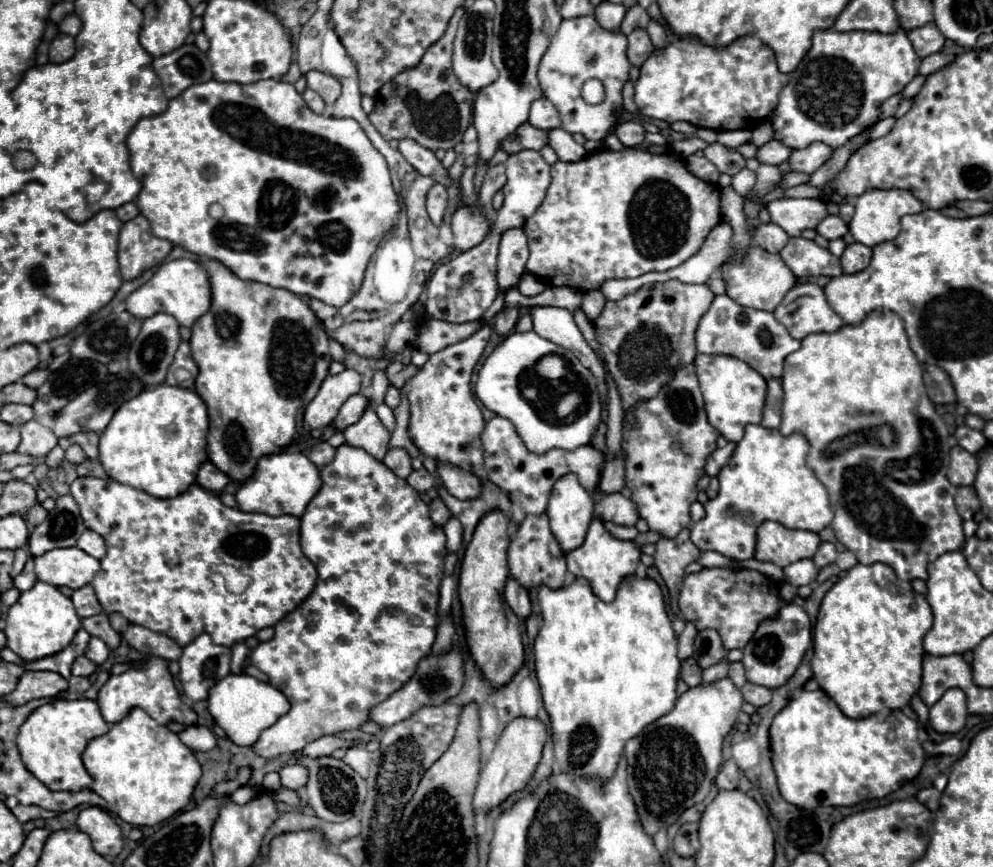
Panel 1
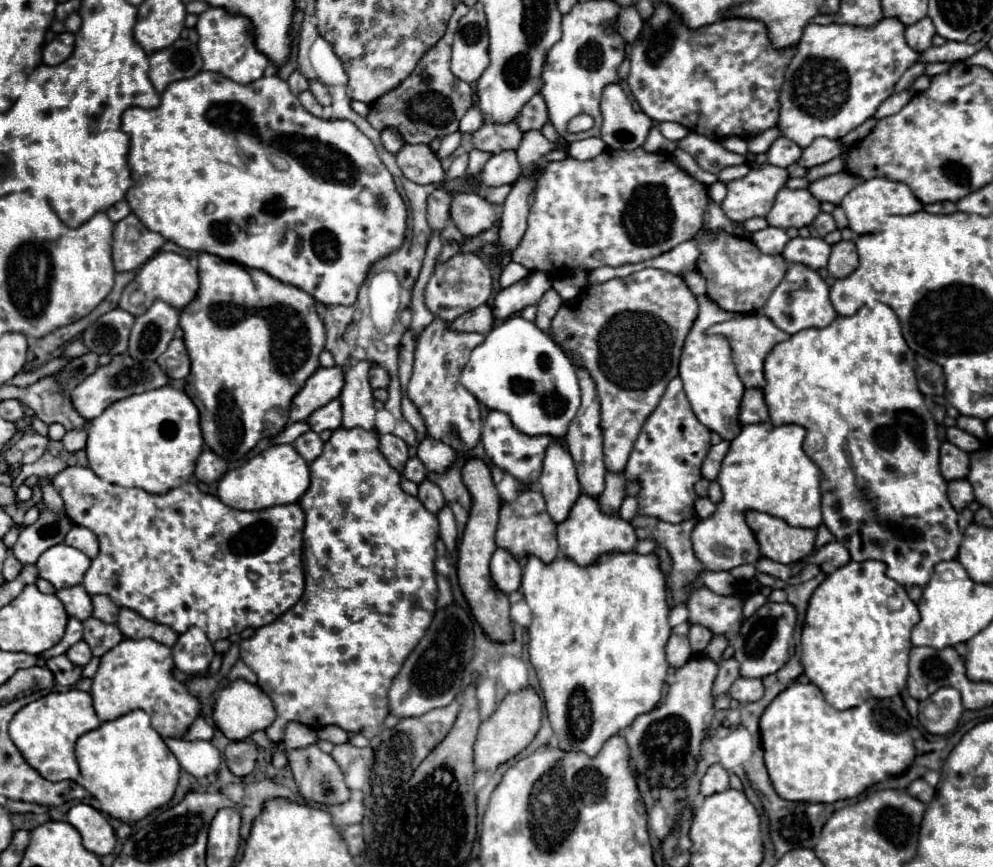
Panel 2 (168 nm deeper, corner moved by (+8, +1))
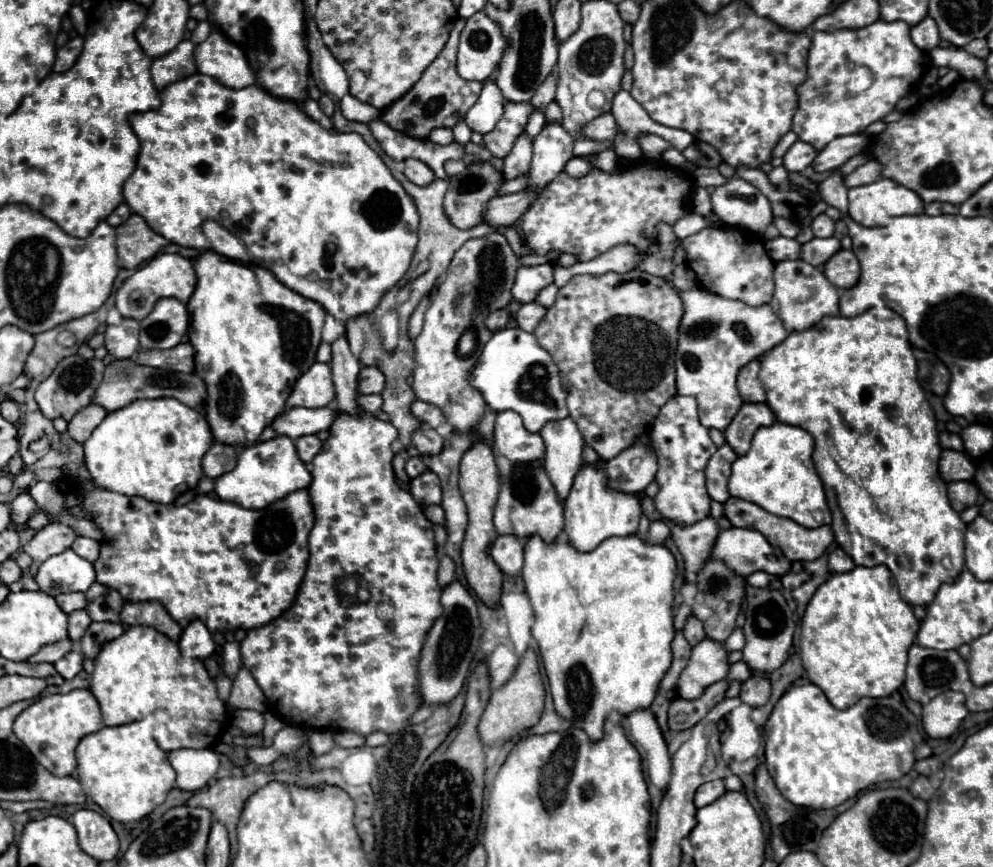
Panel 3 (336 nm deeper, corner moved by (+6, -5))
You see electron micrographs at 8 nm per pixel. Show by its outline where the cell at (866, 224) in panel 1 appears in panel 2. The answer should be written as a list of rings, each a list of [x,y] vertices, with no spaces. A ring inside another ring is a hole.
[[[872,178],[872,180],[860,182],[856,188],[852,188],[844,196],[840,206],[848,216],[850,230],[854,230],[856,234],[878,232],[882,228],[886,216],[890,214],[890,210],[900,210],[900,214],[914,214],[914,212],[922,210],[922,202],[912,194],[912,190],[908,186],[904,186],[902,182],[888,180],[888,178]]]

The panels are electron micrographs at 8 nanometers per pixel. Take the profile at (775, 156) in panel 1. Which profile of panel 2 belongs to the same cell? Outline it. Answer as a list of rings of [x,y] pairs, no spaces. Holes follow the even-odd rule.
[[[782,136],[770,146],[770,150],[768,150],[768,164],[788,168],[790,164],[800,160],[800,154],[802,154],[802,148],[796,146],[796,142],[792,142],[792,140]]]

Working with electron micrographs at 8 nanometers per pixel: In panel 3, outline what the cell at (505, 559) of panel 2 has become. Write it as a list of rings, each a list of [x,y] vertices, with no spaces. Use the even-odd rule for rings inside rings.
[[[498,536],[490,548],[490,554],[498,568],[502,570],[502,574],[514,578],[522,572],[524,546],[516,536]]]

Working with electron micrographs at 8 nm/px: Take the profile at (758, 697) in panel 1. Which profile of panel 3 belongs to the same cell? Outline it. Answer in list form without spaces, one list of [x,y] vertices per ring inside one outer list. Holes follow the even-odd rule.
[[[750,676],[742,682],[740,700],[748,706],[762,706],[770,698],[770,682],[764,676]]]

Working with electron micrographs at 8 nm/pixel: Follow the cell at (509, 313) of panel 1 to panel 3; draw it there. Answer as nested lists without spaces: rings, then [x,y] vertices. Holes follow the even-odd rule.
[[[540,264],[540,266],[520,266],[516,274],[516,282],[512,286],[512,296],[518,304],[534,302],[542,288],[554,282],[554,268],[552,264]]]

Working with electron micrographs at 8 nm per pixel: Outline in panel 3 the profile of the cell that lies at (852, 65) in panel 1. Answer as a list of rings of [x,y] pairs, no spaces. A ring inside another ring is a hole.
[[[878,20],[866,28],[858,30],[834,30],[834,32],[818,32],[810,34],[812,46],[808,52],[808,78],[796,88],[798,92],[798,110],[794,114],[792,130],[798,138],[816,150],[822,150],[830,140],[848,134],[864,132],[872,122],[882,120],[896,108],[896,102],[916,90],[918,80],[926,72],[928,58],[926,54],[914,46],[910,40],[910,26],[902,20],[884,22]]]

